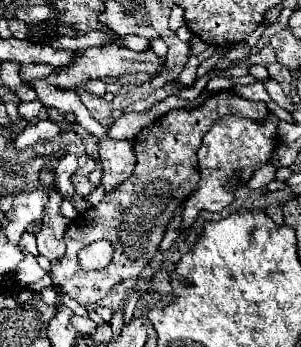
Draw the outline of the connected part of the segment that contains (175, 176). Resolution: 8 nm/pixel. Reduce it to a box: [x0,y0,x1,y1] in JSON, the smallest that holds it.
[52,92,268,306]

